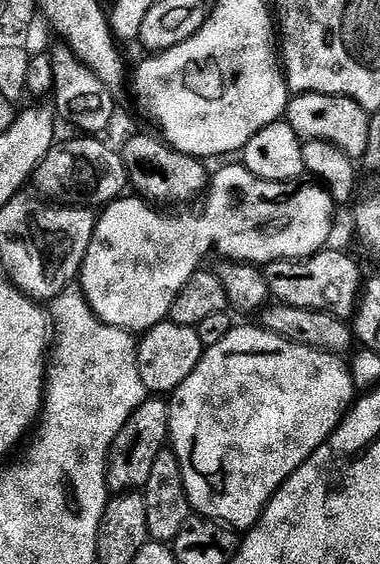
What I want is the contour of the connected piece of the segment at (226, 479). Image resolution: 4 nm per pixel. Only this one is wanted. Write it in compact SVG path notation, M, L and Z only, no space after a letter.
M232 326L229 337L218 345L206 348L193 373L185 377L185 381L169 399L169 443L176 457L181 461L181 473L185 477L185 489L191 502L192 512L198 513L205 519L213 519L216 523L224 524L232 529L250 529L259 522L267 502L281 489L281 485L301 464L313 454L327 438L334 433L335 428L343 421L356 398L355 383L351 380L348 364L340 356L326 355L308 347L285 341L281 336L273 334L262 326L239 327Z

